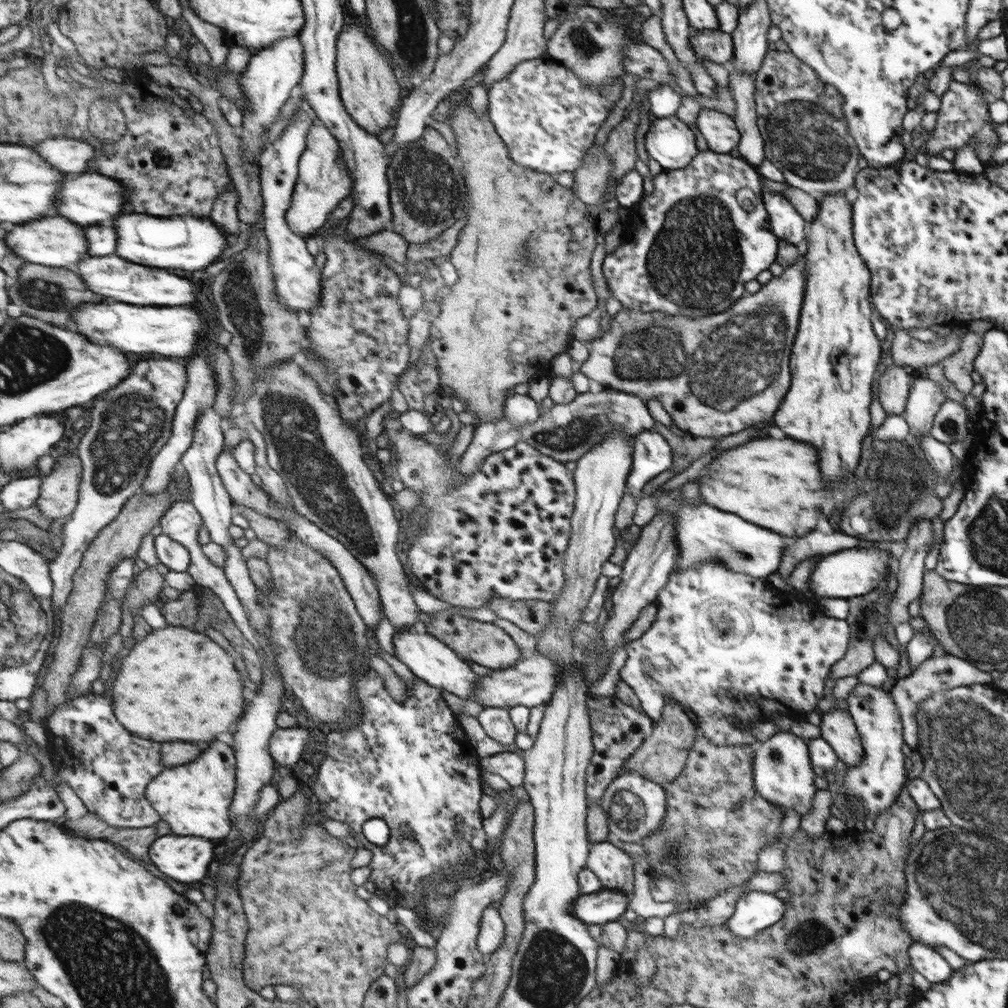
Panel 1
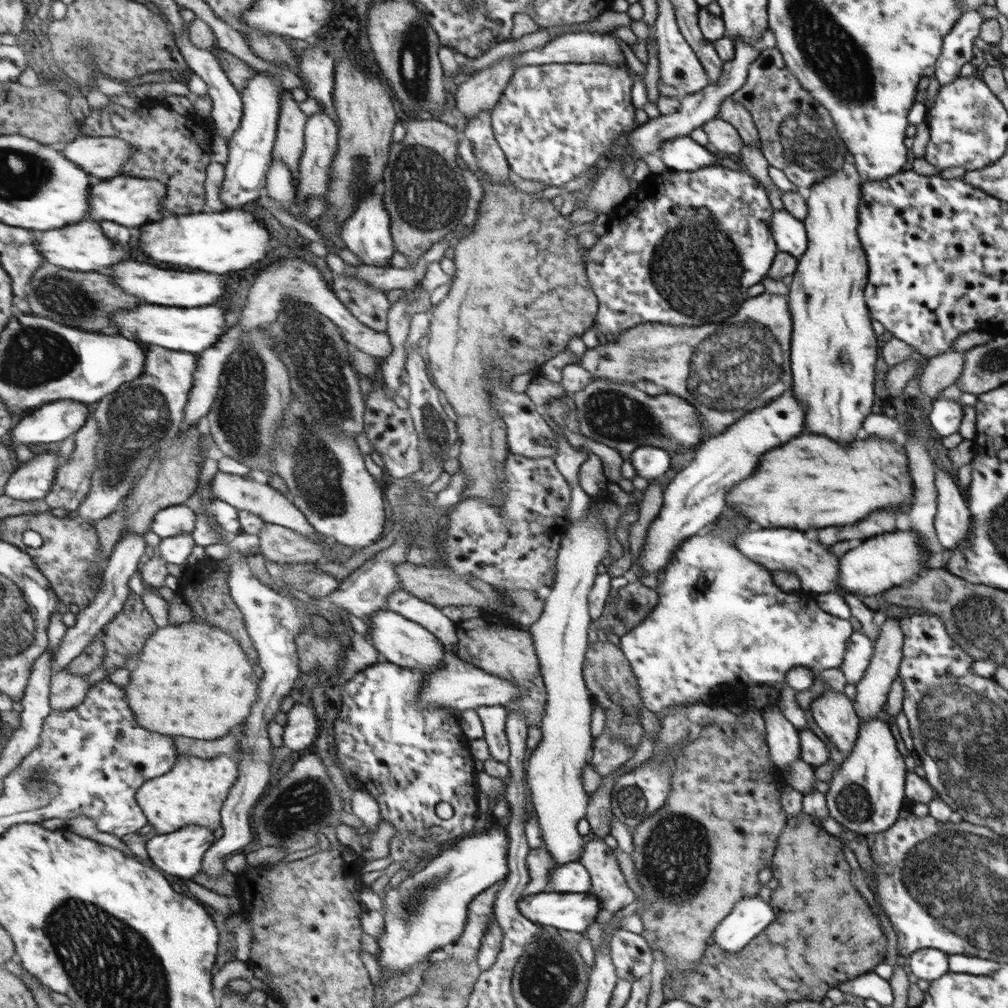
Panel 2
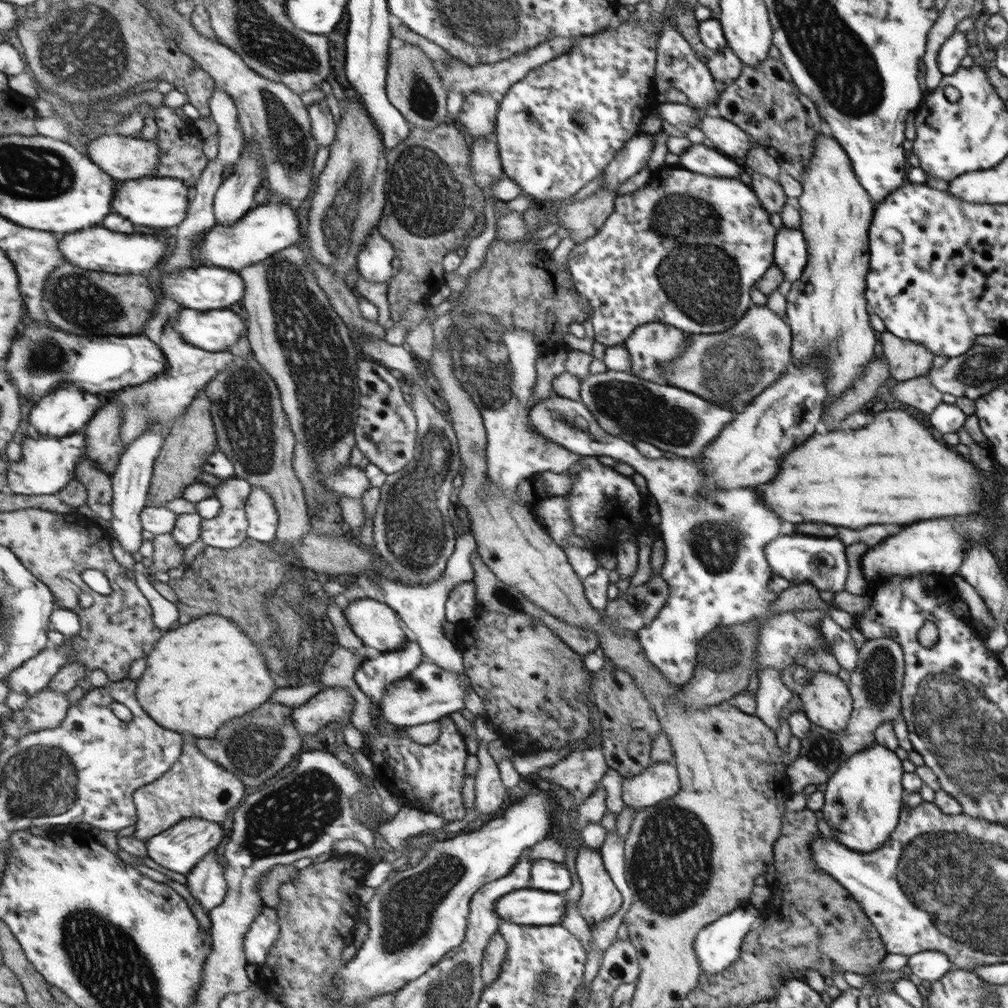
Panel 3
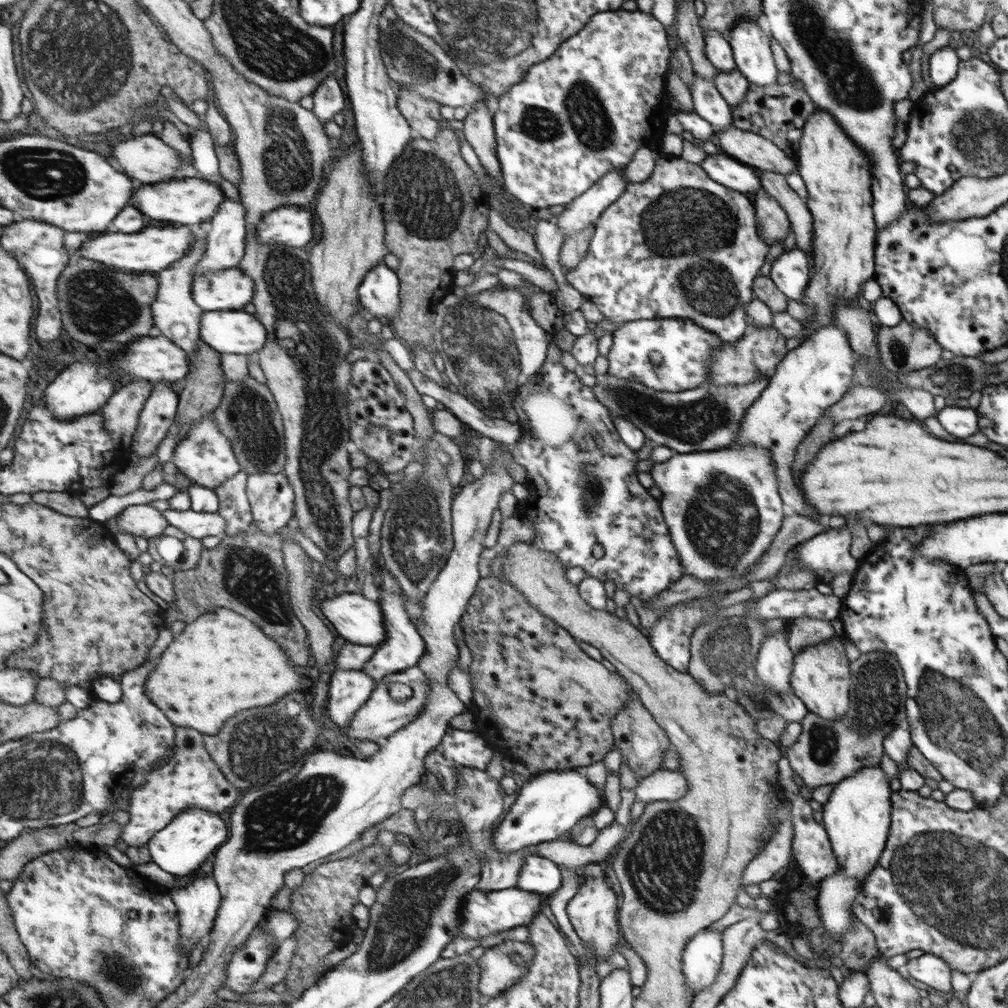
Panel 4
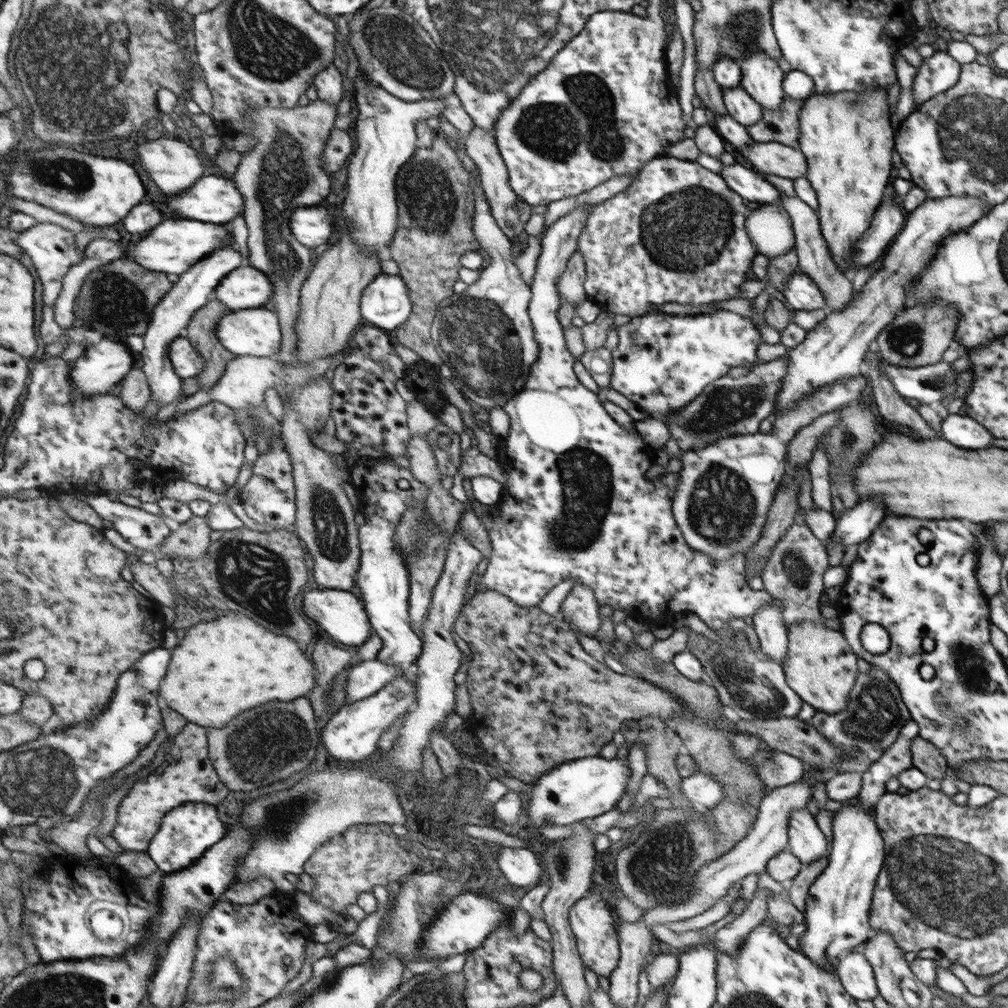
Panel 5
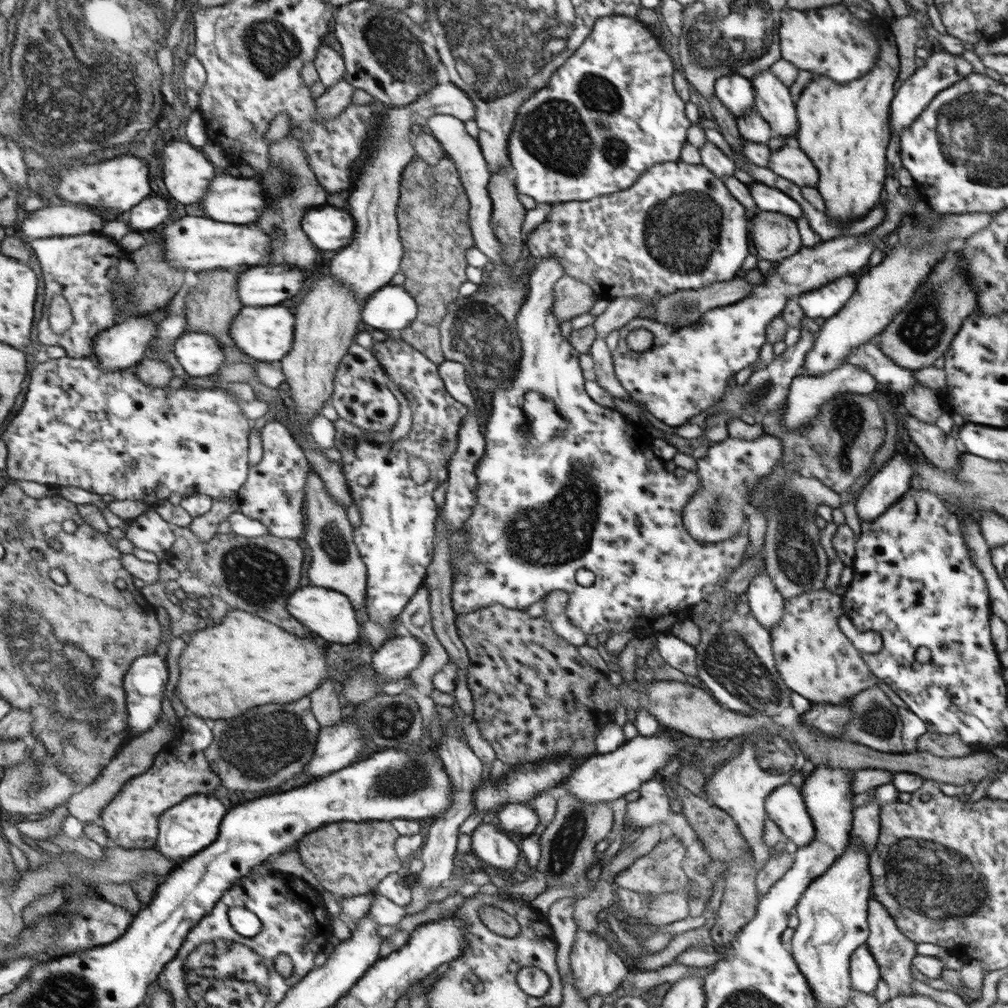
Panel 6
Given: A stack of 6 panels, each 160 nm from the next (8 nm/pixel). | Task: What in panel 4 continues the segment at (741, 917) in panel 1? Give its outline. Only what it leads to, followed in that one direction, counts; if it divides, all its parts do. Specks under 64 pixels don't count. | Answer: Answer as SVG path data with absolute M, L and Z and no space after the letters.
M703 929L689 940L684 950L684 973L693 996L708 988L718 976L722 959L723 930Z

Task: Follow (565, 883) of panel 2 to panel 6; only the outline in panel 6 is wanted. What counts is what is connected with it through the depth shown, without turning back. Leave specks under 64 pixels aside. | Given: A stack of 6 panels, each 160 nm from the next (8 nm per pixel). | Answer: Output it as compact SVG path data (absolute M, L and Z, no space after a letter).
M496 822L481 824L471 833L472 854L481 859L489 870L503 868L514 869L520 856L521 849L512 840L511 834L503 832Z

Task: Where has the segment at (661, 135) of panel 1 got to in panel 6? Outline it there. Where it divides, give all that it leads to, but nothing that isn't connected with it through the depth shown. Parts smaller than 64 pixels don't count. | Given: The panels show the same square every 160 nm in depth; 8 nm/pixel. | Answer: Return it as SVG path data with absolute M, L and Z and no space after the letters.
M750 183L748 186L759 211L781 212L796 220L803 216L800 204L777 188L772 188L764 183Z

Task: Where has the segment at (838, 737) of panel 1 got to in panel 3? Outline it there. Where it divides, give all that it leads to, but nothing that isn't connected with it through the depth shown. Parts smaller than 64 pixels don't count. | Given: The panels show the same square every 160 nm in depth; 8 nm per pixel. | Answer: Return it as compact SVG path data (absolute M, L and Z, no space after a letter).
M813 671L810 680L804 686L797 686L796 690L810 722L832 732L844 731L848 727L853 697L848 684L838 675Z

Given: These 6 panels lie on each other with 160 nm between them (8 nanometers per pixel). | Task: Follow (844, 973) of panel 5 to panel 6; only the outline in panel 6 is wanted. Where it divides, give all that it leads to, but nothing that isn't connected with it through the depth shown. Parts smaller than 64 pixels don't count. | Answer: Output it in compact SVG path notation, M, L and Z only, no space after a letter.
M861 944L852 956L851 979L855 991L872 995L876 990L881 972L867 944Z

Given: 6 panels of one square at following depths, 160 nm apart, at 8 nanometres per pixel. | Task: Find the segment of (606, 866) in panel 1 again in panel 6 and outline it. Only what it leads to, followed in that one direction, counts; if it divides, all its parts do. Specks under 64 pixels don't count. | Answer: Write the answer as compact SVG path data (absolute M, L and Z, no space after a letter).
M578 928L569 956L575 986L579 990L579 995L586 1001L595 994L599 994L605 1000L606 996L612 994L618 988L618 984L628 976L628 966L624 964L624 960L613 951L607 940L598 936L595 931Z

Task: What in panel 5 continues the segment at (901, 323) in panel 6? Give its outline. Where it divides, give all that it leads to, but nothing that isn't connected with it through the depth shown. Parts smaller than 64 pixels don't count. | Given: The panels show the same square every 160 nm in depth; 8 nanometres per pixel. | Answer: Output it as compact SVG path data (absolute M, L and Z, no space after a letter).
M928 302L928 304L905 308L900 316L894 318L894 321L882 330L876 343L884 361L894 366L916 369L943 360L944 352L955 338L956 327L958 327L958 310Z

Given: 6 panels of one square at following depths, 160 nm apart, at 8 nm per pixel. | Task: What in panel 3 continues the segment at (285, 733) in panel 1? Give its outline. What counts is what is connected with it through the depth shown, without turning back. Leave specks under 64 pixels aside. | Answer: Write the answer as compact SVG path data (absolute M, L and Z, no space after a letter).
M328 687L308 704L294 707L295 721L303 735L318 734L330 722L352 720L357 698L344 687Z

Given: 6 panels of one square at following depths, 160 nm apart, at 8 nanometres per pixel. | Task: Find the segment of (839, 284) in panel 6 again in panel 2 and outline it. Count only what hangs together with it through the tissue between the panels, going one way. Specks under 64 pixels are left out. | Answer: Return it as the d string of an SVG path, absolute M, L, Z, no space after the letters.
M786 209L774 212L772 218L773 235L778 243L778 250L787 252L796 258L808 250L808 230L805 223Z

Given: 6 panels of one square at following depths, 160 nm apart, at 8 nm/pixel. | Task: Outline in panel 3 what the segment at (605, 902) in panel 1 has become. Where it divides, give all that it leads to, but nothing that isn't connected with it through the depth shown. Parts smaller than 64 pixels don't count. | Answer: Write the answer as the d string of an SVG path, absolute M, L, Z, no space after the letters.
M528 886L498 898L496 915L514 924L560 925L566 916L566 902L563 893L544 892Z

